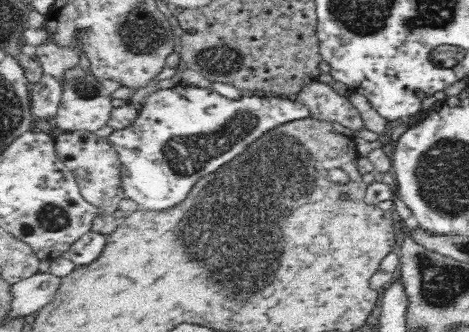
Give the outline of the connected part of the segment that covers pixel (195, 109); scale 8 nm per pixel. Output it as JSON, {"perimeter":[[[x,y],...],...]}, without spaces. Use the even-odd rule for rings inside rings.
{"perimeter":[[[175,85],[159,89],[149,95],[135,124],[116,130],[108,138],[121,161],[121,182],[125,196],[133,199],[140,208],[151,211],[165,211],[185,200],[189,190],[207,174],[217,172],[221,166],[233,162],[247,146],[268,135],[268,132],[309,117],[309,109],[303,104],[291,102],[283,97],[259,97],[245,94],[242,100],[230,100],[211,89]]]}

